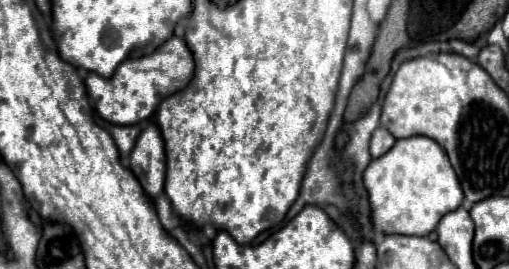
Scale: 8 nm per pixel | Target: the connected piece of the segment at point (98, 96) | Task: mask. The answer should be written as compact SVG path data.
M170 37L150 55L128 57L126 61L122 61L110 79L100 77L98 73L90 73L86 77L86 89L102 119L114 125L136 125L144 119L150 119L162 99L172 95L174 91L184 89L190 83L192 75L194 59L190 49L186 47L184 39Z

